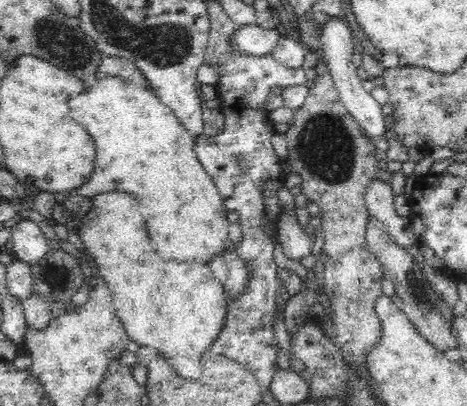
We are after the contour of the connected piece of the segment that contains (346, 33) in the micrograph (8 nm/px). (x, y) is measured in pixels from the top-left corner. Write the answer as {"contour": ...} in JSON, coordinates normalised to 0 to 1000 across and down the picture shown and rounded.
{"contour":[[[713,39],[692,59],[685,101],[690,103],[685,128],[719,207],[724,229],[728,232],[728,251],[734,254],[743,276],[760,293],[777,330],[794,350],[807,350],[812,340],[824,335],[824,323],[831,313],[824,313],[824,300],[820,298],[818,261],[801,244],[794,229],[784,227],[775,214],[764,163],[754,150],[754,133],[769,113],[734,42]]]}

